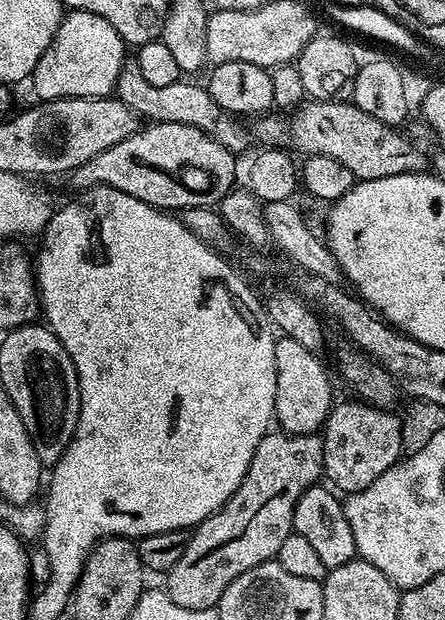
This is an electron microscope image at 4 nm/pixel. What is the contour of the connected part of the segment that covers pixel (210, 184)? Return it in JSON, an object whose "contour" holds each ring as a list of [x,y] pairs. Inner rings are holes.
{"contour":[[[204,133],[201,137],[201,173],[199,171],[185,173],[187,185],[193,189],[199,189],[199,195],[185,191],[177,183],[171,183],[167,177],[159,175],[157,171],[151,171],[143,165],[133,163],[125,153],[125,147],[107,147],[103,155],[95,155],[95,159],[83,163],[83,167],[74,169],[71,180],[77,191],[92,189],[94,185],[106,185],[115,187],[115,191],[123,191],[123,195],[135,195],[135,199],[156,209],[184,211],[200,205],[216,206],[225,196],[233,192],[235,188],[233,180],[237,177],[237,161],[235,154],[227,147],[223,147],[221,141],[216,141],[209,133]]]}

